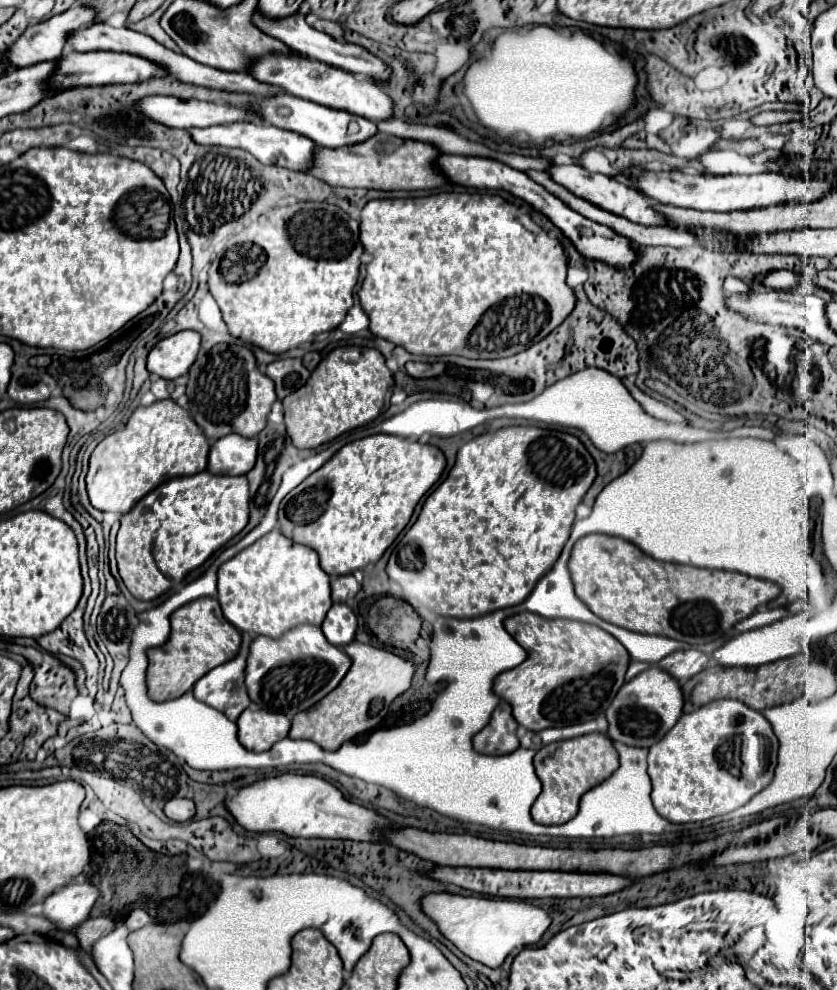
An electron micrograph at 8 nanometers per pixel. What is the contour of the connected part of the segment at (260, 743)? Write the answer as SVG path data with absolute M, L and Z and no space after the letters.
M246 709L238 719L238 739L248 751L268 751L290 731L290 721L282 713Z

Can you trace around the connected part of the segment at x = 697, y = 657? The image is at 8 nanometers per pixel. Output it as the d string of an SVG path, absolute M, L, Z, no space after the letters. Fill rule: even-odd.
M686 649L686 651L670 653L668 657L664 657L658 663L660 669L670 673L680 683L692 679L694 675L704 671L708 665L710 665L710 657L706 653L702 653L702 651L698 651L698 649Z

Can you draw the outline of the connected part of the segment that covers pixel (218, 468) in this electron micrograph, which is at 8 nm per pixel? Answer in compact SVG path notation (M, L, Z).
M226 435L218 439L208 455L208 471L214 475L246 475L256 461L258 439Z

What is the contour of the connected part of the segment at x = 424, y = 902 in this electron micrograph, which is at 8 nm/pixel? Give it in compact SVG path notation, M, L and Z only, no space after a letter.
M428 893L420 899L420 907L464 955L492 969L500 967L512 951L536 945L552 925L552 917L544 909L518 899Z

